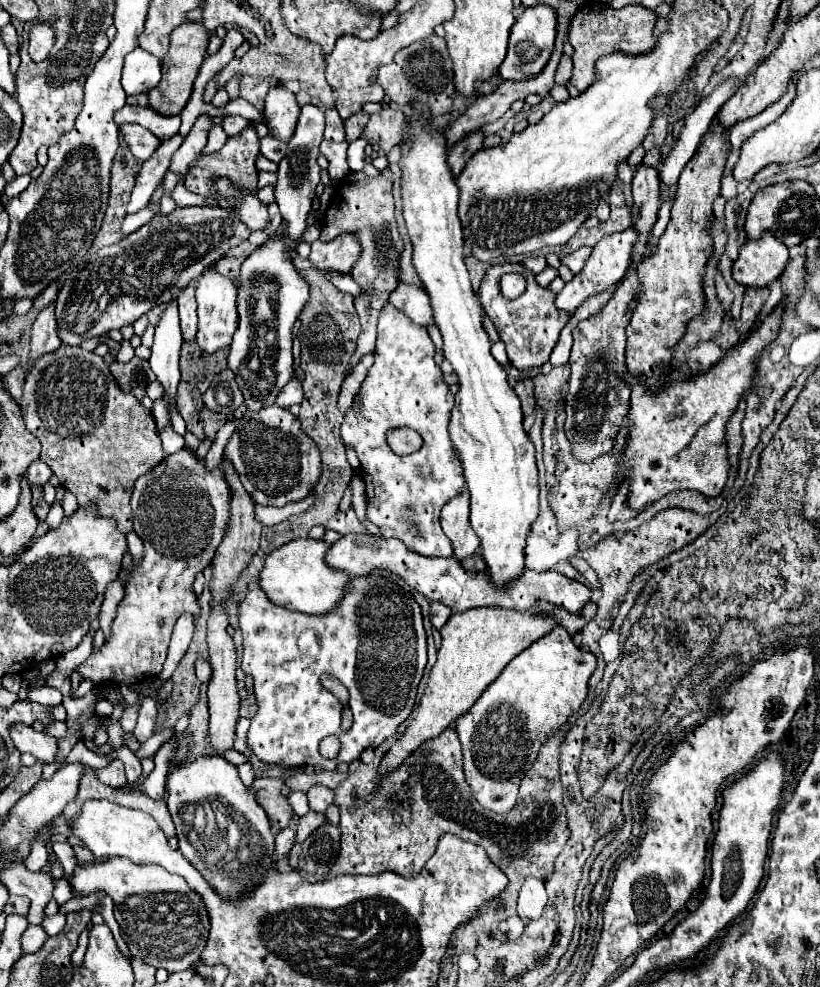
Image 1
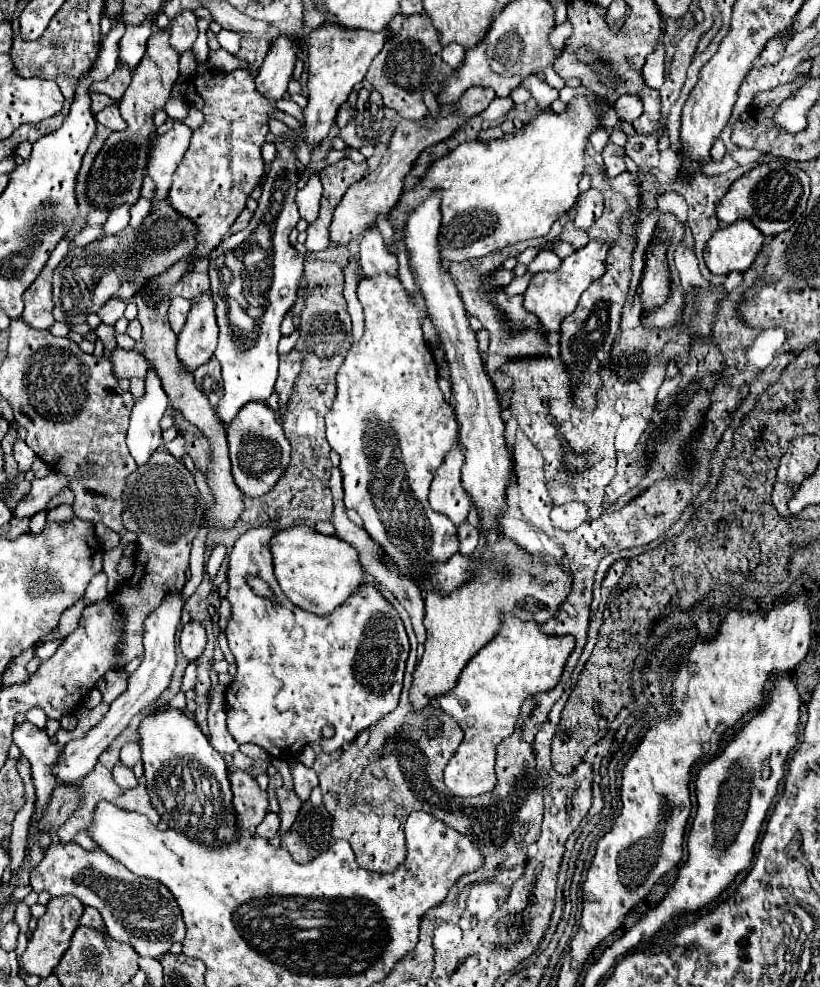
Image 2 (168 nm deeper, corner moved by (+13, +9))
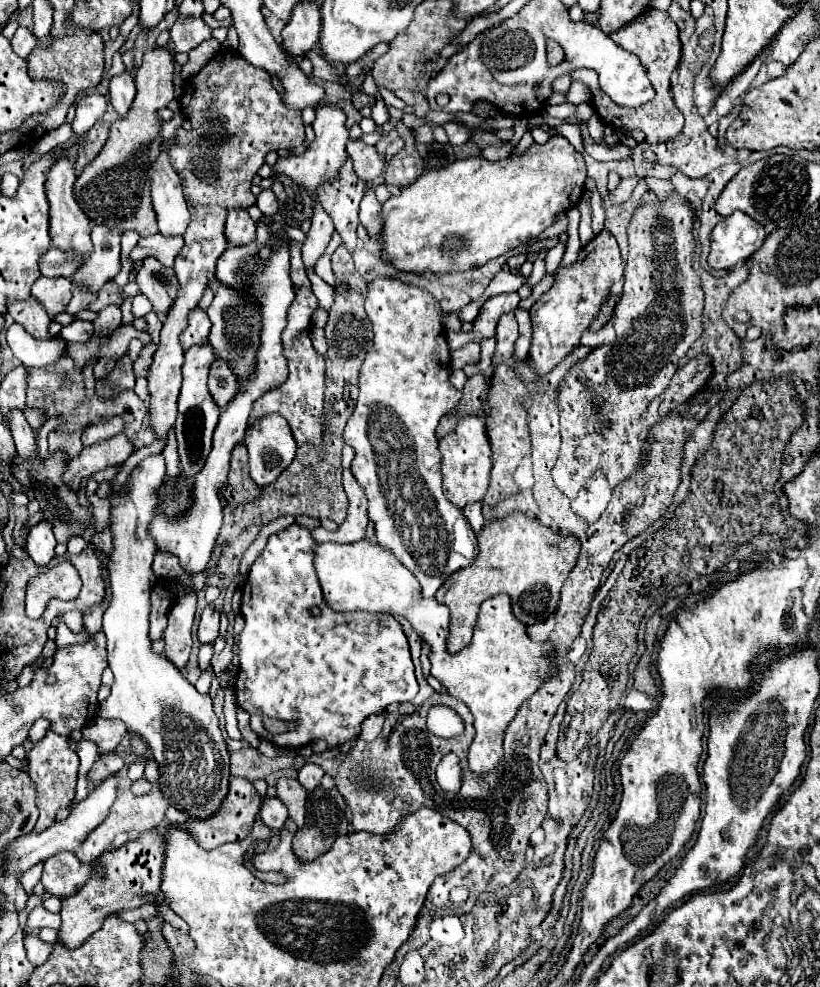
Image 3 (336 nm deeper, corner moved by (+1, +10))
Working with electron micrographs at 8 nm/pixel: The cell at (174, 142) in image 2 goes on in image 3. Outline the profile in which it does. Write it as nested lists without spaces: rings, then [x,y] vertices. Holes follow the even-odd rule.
[[[164,150],[148,170],[152,206],[164,236],[182,236],[190,224],[190,212],[182,194],[182,182],[174,172],[168,150]]]

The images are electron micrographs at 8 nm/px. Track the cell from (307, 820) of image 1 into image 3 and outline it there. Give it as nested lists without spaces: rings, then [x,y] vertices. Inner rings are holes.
[[[280,778],[276,788],[278,788],[278,798],[288,808],[290,818],[298,824],[298,828],[302,828],[306,814],[306,790],[296,778]]]

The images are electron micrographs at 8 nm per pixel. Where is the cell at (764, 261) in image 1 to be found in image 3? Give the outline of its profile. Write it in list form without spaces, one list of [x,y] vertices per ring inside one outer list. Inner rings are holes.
[[[736,210],[714,226],[710,234],[708,264],[714,270],[728,270],[738,262],[746,262],[762,246],[764,238],[766,232],[762,224]]]

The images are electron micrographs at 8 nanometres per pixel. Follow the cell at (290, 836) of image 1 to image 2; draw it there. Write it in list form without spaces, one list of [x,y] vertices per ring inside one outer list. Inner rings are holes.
[[[268,811],[266,813],[266,819],[256,827],[256,835],[258,837],[264,837],[264,839],[272,839],[278,833],[278,829],[280,829],[278,815],[272,813],[272,811]]]

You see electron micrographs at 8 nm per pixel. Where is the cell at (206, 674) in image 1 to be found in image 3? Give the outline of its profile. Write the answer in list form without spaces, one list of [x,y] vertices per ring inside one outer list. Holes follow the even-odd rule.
[[[208,604],[202,612],[200,626],[198,626],[198,638],[202,644],[214,644],[218,638],[218,626],[220,626],[220,612],[214,608],[214,604]]]

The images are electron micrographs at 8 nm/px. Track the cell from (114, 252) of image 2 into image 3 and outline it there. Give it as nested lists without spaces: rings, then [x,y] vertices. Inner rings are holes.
[[[74,286],[74,288],[72,288],[72,300],[68,302],[66,312],[68,312],[68,314],[76,314],[76,312],[80,312],[80,310],[86,310],[86,306],[88,306],[90,302],[94,302],[94,300],[96,300],[96,296],[92,296],[90,292]]]

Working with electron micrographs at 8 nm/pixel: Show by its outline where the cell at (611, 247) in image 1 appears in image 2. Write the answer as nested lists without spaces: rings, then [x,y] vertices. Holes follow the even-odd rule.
[[[592,239],[584,249],[574,251],[570,257],[562,261],[562,265],[552,273],[536,273],[524,293],[524,305],[540,319],[542,329],[546,331],[558,331],[560,323],[566,315],[574,313],[578,307],[580,295],[588,289],[590,283],[598,281],[606,273],[606,255],[610,245],[598,239]]]

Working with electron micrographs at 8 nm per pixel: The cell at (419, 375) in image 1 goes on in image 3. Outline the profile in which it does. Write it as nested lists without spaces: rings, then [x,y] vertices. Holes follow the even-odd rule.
[[[378,278],[368,284],[366,314],[374,326],[374,346],[360,368],[360,396],[346,424],[344,442],[356,450],[352,474],[368,496],[368,518],[374,522],[376,544],[392,552],[422,586],[424,598],[432,598],[446,578],[466,568],[476,558],[476,534],[460,508],[442,494],[442,456],[438,452],[436,426],[450,412],[462,394],[448,382],[450,348],[440,324],[440,306],[426,290],[392,278]]]

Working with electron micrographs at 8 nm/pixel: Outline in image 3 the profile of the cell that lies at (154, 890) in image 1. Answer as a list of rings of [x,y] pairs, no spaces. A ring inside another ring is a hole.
[[[60,852],[44,862],[42,884],[54,896],[72,896],[86,884],[98,864],[82,864],[72,852]]]

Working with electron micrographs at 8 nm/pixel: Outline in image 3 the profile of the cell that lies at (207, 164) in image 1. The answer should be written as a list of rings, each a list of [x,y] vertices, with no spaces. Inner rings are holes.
[[[220,52],[220,54],[212,56],[210,62],[190,80],[190,84],[186,84],[180,106],[182,106],[182,114],[186,116],[186,120],[190,120],[190,130],[178,128],[176,136],[174,136],[174,144],[168,150],[174,170],[182,178],[182,188],[184,188],[184,196],[186,196],[192,220],[190,220],[190,226],[184,234],[182,252],[178,254],[178,258],[174,262],[174,272],[176,272],[176,278],[178,278],[178,296],[176,296],[174,304],[170,306],[170,312],[166,314],[166,320],[164,320],[164,326],[162,326],[162,332],[160,332],[160,344],[158,344],[158,350],[154,354],[154,362],[152,362],[150,372],[148,372],[150,426],[152,426],[154,436],[158,440],[166,440],[170,430],[174,428],[174,422],[176,422],[176,414],[178,414],[176,400],[178,400],[178,392],[180,392],[180,384],[182,384],[180,368],[184,364],[184,352],[182,352],[182,346],[178,342],[178,336],[188,326],[188,314],[194,308],[198,308],[198,300],[202,298],[204,290],[210,284],[210,278],[216,272],[216,262],[222,256],[222,252],[226,250],[226,240],[222,240],[222,220],[226,220],[226,208],[246,210],[248,206],[252,206],[256,202],[256,196],[250,192],[252,178],[256,176],[258,168],[264,164],[264,156],[270,150],[292,148],[292,146],[300,146],[304,142],[304,124],[302,124],[300,112],[290,112],[282,104],[280,94],[272,86],[270,76],[266,72],[262,72],[262,68],[254,68],[252,64],[248,64],[238,52],[234,52],[232,62],[222,62],[224,58],[232,58],[232,54],[230,52]],[[206,120],[212,120],[214,124],[220,124],[220,128],[222,128],[220,130],[220,142],[218,142],[218,146],[214,146],[216,158],[210,160],[208,164],[206,164],[206,156],[202,156],[202,154],[206,154]],[[210,170],[216,174],[214,182],[206,182],[206,172],[210,172]]]

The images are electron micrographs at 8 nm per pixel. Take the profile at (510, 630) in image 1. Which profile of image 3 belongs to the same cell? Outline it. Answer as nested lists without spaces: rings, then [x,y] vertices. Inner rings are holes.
[[[518,510],[494,522],[486,522],[476,534],[476,540],[478,556],[474,564],[454,572],[454,576],[446,580],[446,588],[440,588],[436,596],[438,602],[450,608],[450,652],[458,652],[458,648],[470,642],[474,618],[478,616],[482,600],[496,594],[510,596],[514,616],[526,626],[552,616],[560,600],[560,588],[580,554],[580,540],[576,536],[554,532],[542,526],[534,516]]]

